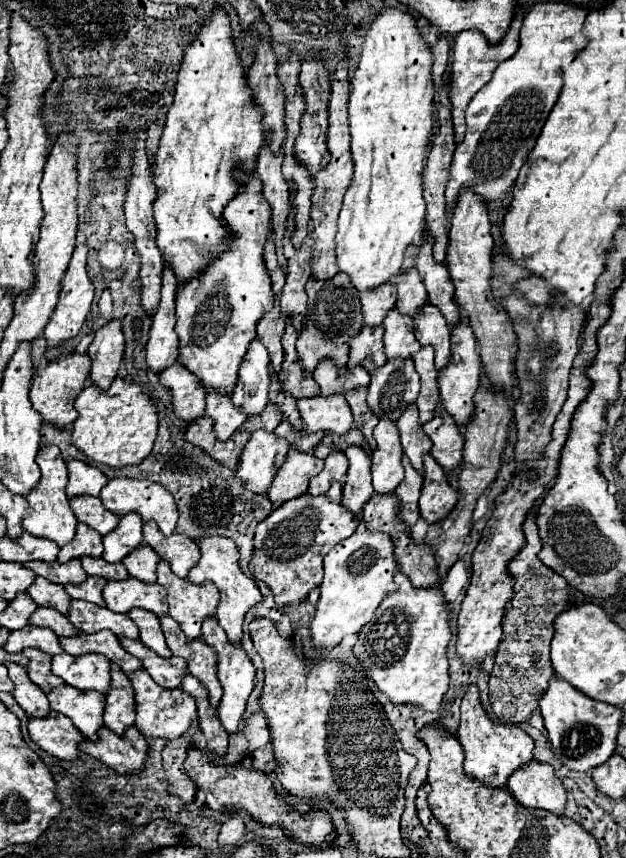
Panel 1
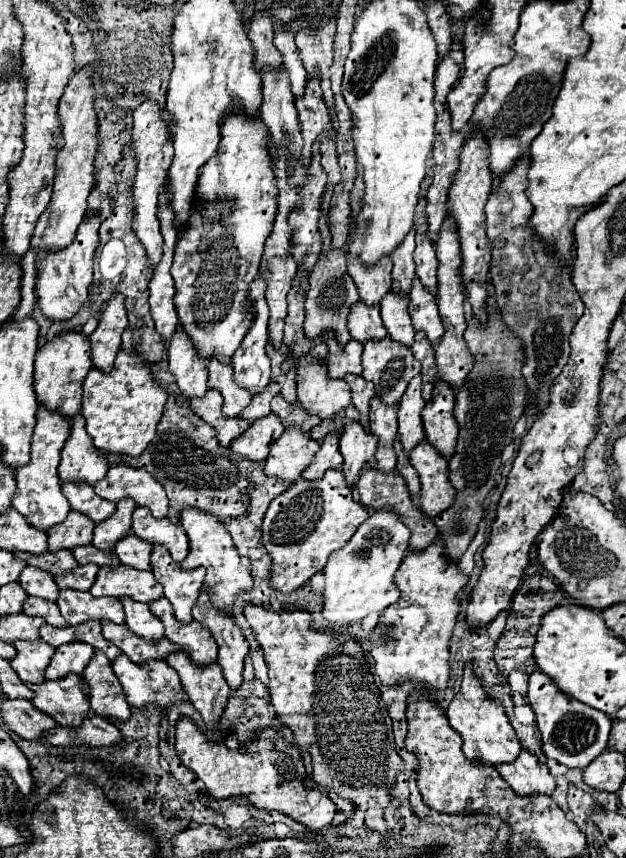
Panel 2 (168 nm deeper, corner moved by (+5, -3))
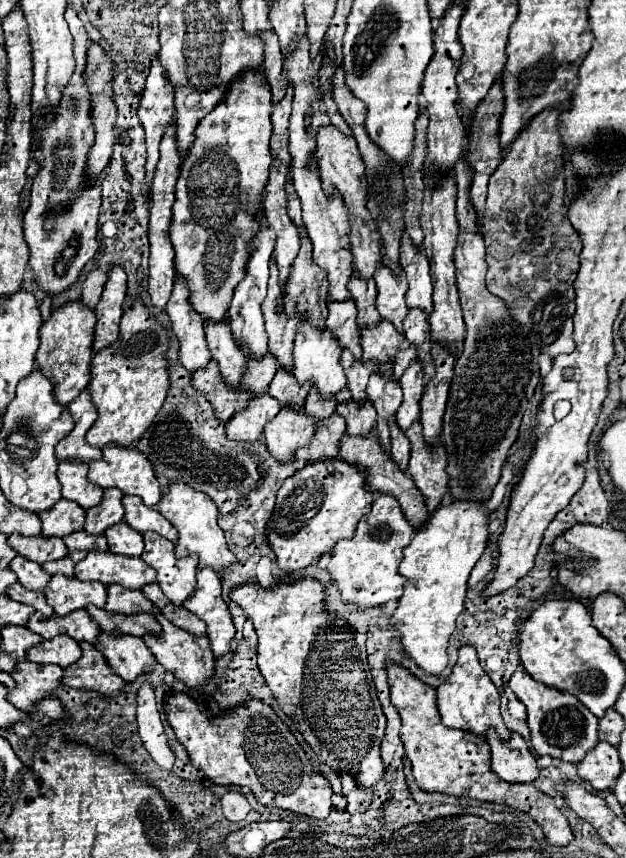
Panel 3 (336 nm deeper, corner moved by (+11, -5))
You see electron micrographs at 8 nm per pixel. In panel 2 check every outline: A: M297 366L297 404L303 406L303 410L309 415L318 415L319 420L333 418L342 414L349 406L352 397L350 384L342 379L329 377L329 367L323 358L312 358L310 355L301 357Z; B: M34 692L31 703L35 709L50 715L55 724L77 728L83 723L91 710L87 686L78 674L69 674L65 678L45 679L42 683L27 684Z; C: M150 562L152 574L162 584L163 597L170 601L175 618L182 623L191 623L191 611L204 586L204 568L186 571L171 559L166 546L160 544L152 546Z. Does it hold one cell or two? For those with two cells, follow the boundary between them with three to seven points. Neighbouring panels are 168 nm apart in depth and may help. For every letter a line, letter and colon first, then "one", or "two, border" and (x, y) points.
A: one
B: one
C: one

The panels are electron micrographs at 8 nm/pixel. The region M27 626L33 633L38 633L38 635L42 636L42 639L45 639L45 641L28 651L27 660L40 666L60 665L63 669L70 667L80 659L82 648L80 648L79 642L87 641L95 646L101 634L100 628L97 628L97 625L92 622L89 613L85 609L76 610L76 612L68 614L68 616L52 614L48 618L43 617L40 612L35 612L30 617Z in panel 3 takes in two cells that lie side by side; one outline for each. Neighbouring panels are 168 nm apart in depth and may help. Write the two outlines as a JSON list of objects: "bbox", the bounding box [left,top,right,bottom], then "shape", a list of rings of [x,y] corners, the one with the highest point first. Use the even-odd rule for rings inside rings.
[{"bbox":[27,609,101,646],"shape":[[[85,609],[76,610],[68,616],[52,614],[48,618],[43,617],[40,612],[35,612],[27,626],[33,633],[41,635],[45,641],[51,641],[59,636],[68,636],[76,641],[87,641],[95,646],[101,634],[100,628],[92,622]]]},{"bbox":[27,636,81,669],"shape":[[[59,636],[32,647],[28,651],[27,660],[40,666],[54,664],[66,669],[76,663],[81,655],[79,641],[68,636]]]}]

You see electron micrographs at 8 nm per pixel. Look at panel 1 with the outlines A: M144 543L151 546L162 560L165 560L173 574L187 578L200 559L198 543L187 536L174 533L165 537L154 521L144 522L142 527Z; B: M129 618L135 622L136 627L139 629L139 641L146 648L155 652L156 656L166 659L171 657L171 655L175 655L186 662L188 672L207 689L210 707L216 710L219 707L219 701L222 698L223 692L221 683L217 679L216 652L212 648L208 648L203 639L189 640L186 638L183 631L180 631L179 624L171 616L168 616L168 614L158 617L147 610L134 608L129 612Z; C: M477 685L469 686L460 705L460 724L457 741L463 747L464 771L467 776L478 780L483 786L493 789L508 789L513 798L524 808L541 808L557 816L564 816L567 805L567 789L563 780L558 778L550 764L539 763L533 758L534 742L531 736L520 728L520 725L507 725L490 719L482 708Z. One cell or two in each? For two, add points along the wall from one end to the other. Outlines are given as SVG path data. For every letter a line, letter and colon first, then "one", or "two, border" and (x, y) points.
A: one
B: two, border (159, 617), (158, 620), (165, 643), (172, 654)
C: two, border (533, 760), (519, 767), (506, 780), (506, 788)

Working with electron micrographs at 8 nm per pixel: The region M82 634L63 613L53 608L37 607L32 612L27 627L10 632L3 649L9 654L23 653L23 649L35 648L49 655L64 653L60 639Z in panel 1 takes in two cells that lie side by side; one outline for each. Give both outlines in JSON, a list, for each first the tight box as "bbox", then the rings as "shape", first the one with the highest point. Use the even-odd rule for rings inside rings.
[{"bbox":[28,607,82,639],"shape":[[[37,607],[32,612],[28,624],[38,626],[38,628],[48,628],[55,632],[59,639],[72,638],[82,634],[63,613],[55,611],[53,608]]]},{"bbox":[2,624,64,657],"shape":[[[27,624],[27,627],[18,631],[10,632],[9,639],[2,648],[9,654],[23,653],[23,649],[26,648],[41,650],[52,657],[64,653],[63,647],[60,647],[60,639],[55,632],[31,624]]]}]

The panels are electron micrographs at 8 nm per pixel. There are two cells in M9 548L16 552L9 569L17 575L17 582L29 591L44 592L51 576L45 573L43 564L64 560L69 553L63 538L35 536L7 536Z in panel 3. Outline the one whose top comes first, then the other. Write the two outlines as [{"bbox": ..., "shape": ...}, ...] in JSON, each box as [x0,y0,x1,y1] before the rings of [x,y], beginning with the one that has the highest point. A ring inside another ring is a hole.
[{"bbox":[7,534,69,564],"shape":[[[42,534],[35,536],[7,536],[9,548],[17,555],[36,562],[36,564],[47,564],[48,561],[64,560],[69,553],[63,538],[44,538]]]},{"bbox":[9,555,51,592],"shape":[[[20,555],[12,559],[9,569],[17,575],[17,582],[29,591],[44,592],[48,582],[50,582],[51,576],[45,573],[42,565],[29,561],[29,559],[25,559]]]}]

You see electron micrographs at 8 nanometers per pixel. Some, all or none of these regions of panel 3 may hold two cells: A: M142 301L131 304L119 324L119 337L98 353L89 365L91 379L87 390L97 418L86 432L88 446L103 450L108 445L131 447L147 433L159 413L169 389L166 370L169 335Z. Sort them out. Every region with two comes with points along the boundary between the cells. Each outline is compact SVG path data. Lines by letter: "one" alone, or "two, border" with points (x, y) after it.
A: one

